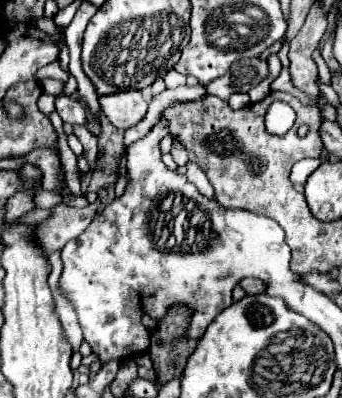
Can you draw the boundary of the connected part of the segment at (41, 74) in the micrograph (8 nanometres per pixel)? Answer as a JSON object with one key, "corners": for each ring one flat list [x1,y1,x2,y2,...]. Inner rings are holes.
{"corners":[[59,61,40,68,36,73,36,77,38,82,45,78,58,79,64,82,68,81,68,74,62,70]]}

